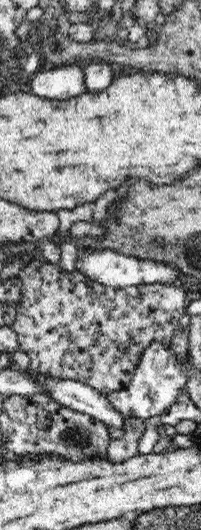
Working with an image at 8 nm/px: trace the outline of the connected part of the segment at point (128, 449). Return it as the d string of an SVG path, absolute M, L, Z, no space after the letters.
M131 417L121 440L114 440L107 447L106 459L112 464L121 464L138 455L137 443L144 436L144 421Z

